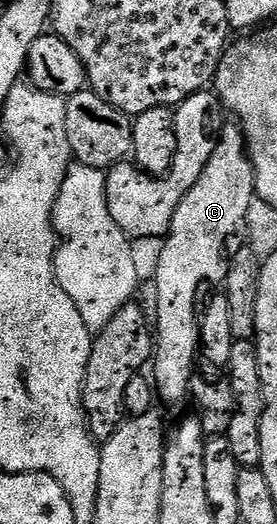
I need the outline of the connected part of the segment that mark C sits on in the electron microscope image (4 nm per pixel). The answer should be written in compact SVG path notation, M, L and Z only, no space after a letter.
M230 122L223 132L217 133L215 149L208 159L199 181L186 194L176 208L172 218L170 233L165 237L166 245L158 256L158 269L154 276L158 279L158 320L156 316L156 351L152 357L152 380L156 392L170 404L178 404L185 396L191 395L191 383L195 379L194 359L200 356L200 304L198 308L198 291L205 280L214 276L217 268L225 269L228 264L226 244L237 245L238 235L247 227L250 208L256 201L256 181L254 164L246 150L246 137L237 123Z

